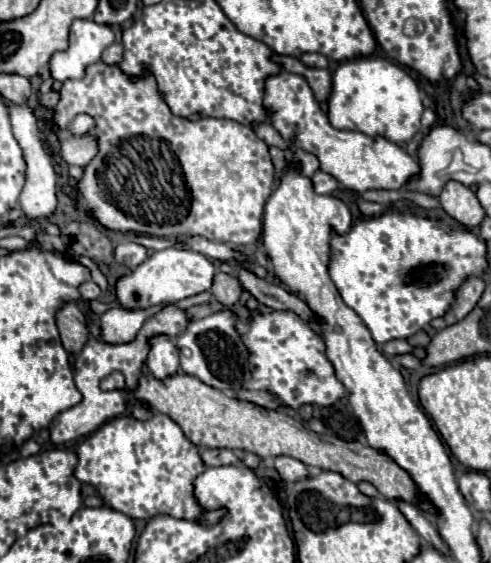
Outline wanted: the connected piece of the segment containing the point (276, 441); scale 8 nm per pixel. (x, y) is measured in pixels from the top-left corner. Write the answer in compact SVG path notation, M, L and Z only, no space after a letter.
M180 372L166 378L164 382L156 380L152 374L142 376L134 398L170 416L182 428L184 436L198 448L228 448L252 452L260 458L286 454L308 466L338 472L352 482L366 480L374 484L378 492L388 500L404 500L416 504L416 484L412 484L412 476L408 476L408 472L404 472L404 468L400 468L390 456L384 456L384 452L376 452L374 448L358 440L343 440L332 432L312 432L300 420L294 420L282 410L268 410L252 402L230 398L224 392L196 380L194 376Z

